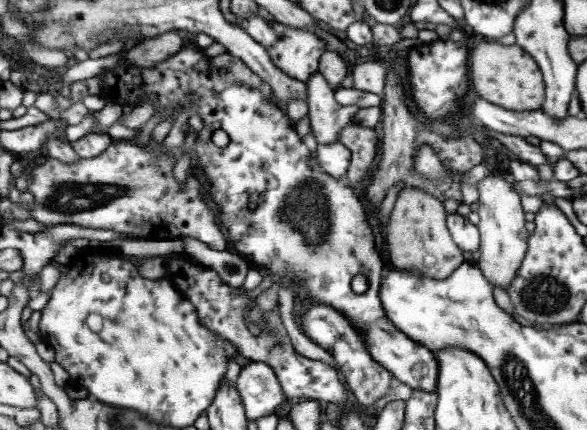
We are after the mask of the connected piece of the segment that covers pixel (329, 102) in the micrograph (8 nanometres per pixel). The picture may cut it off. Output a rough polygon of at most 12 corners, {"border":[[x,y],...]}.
{"border":[[320,71],[306,81],[318,145],[338,143],[356,109],[336,99]]}

